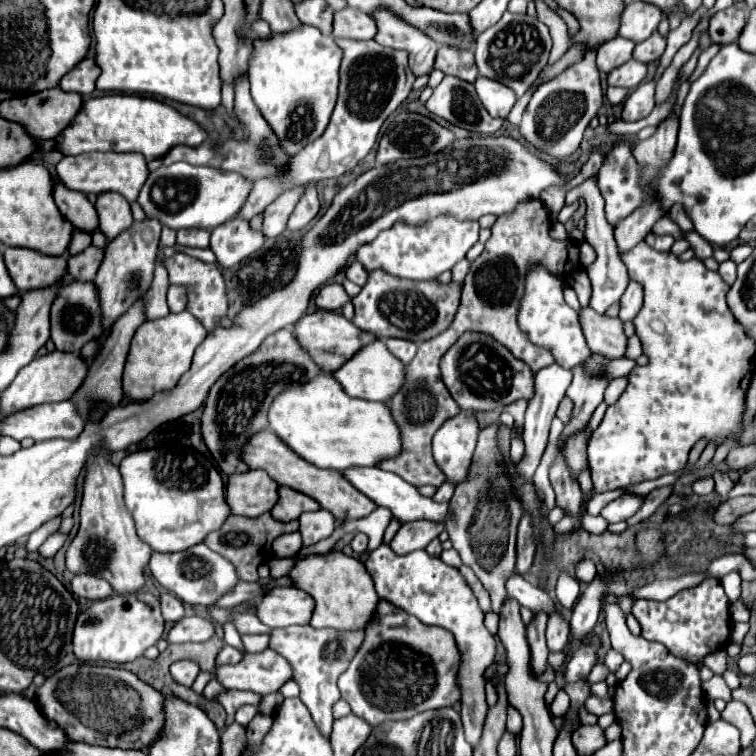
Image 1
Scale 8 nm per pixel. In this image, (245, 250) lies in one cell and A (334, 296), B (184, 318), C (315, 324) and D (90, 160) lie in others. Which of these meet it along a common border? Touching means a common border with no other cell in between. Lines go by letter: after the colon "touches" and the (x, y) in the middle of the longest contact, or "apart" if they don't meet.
A: apart
B: apart
C: apart
D: apart

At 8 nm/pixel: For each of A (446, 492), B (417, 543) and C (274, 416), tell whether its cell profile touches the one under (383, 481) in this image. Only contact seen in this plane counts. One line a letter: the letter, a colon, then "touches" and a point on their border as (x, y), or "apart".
A: touches (438, 502)
B: touches (423, 518)
C: touches (358, 466)

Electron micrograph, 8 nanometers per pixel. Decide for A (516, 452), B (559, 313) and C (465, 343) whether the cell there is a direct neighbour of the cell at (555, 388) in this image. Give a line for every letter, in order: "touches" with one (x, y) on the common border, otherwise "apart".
A: touches (524, 445)
B: touches (562, 366)
C: touches (534, 387)

